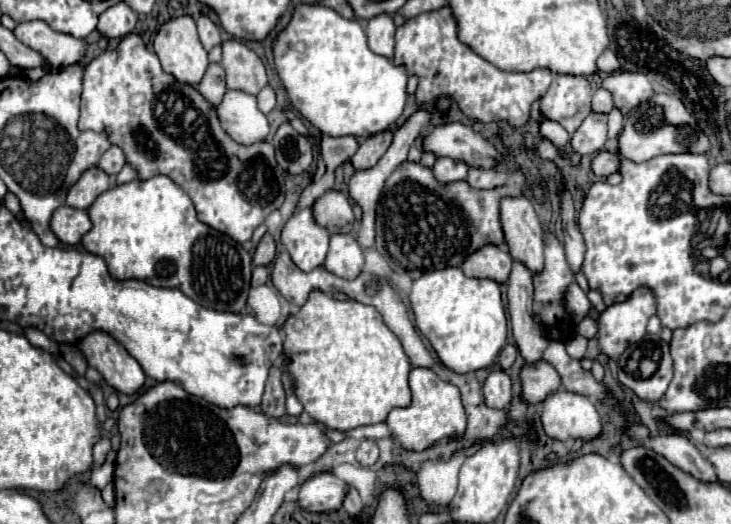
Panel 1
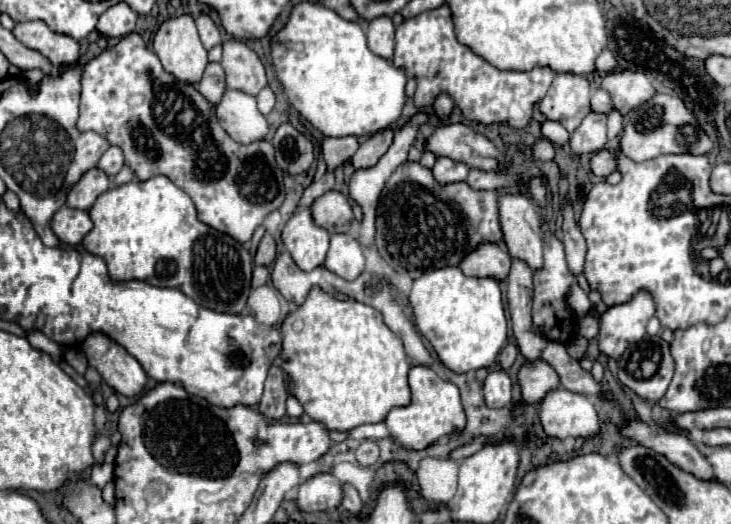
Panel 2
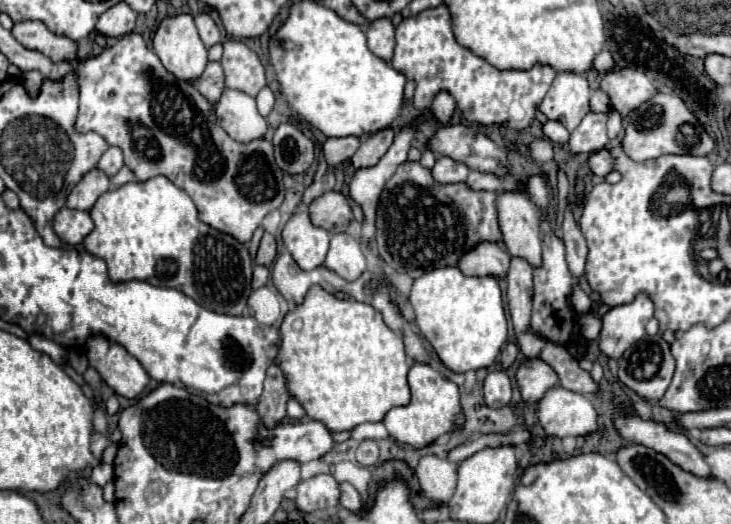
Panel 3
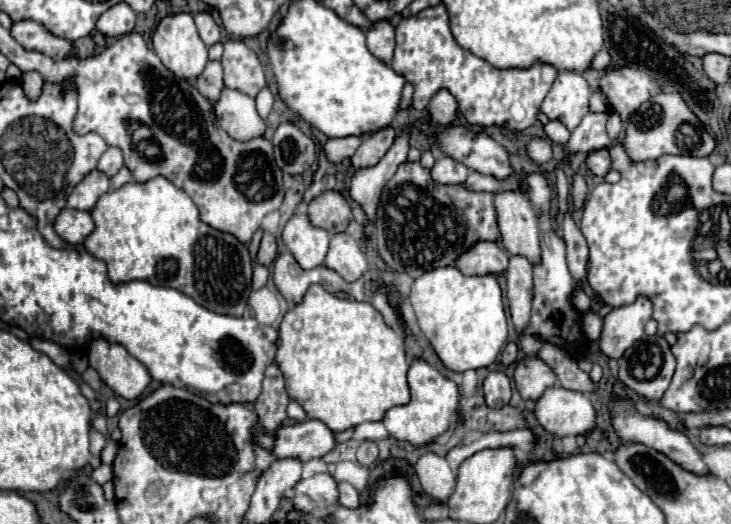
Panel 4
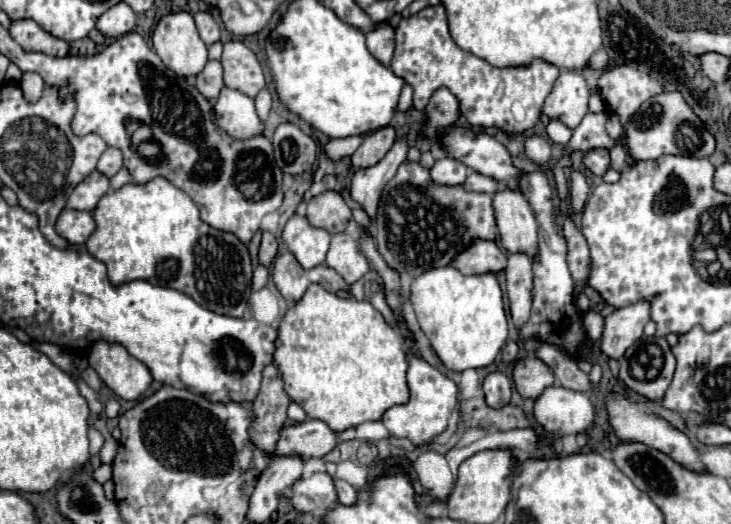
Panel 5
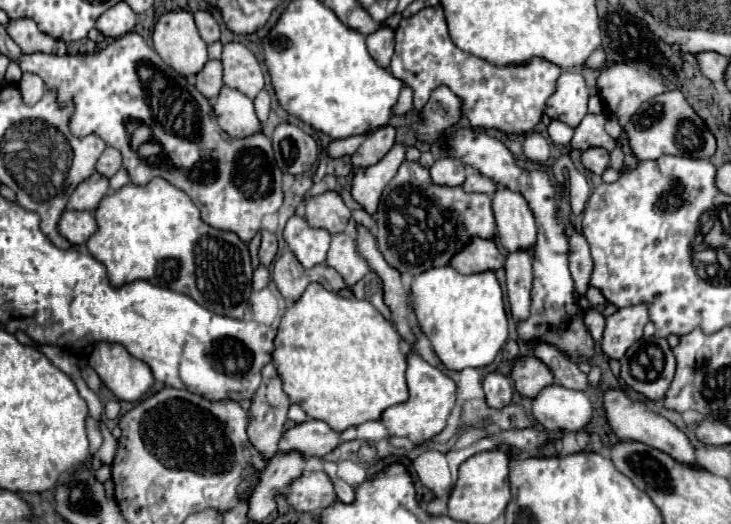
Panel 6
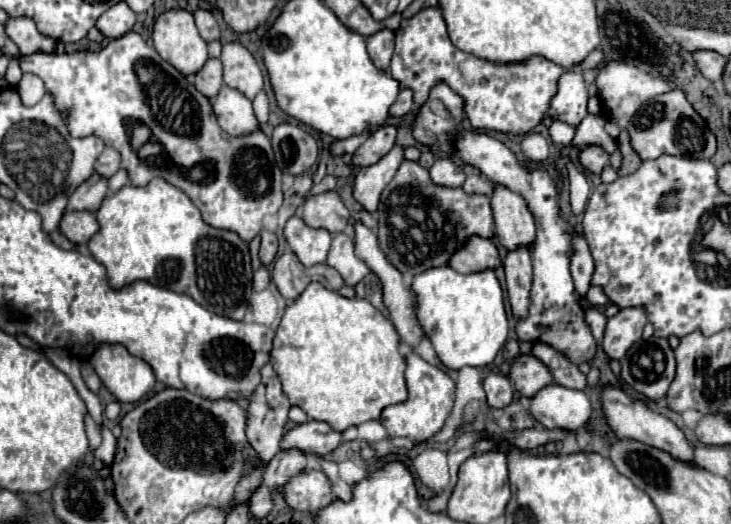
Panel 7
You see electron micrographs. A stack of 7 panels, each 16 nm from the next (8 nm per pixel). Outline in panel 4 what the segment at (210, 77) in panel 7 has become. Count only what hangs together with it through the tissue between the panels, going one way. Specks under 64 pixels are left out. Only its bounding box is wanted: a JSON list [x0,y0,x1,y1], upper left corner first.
[196,62,224,102]

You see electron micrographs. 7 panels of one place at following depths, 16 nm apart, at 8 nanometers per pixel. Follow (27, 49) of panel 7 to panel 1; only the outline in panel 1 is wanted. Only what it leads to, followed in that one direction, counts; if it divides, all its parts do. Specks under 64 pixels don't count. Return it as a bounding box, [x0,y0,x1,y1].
[14,20,88,68]

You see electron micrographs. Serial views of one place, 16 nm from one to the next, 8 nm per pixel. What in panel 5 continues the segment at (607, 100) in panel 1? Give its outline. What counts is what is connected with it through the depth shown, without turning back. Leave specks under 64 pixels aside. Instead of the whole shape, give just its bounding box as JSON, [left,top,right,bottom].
[588,90,608,113]

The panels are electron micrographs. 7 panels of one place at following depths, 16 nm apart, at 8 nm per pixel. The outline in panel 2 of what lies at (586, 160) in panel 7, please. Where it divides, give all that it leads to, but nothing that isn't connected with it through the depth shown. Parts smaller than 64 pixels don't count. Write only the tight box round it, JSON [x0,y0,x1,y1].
[590,150,618,176]

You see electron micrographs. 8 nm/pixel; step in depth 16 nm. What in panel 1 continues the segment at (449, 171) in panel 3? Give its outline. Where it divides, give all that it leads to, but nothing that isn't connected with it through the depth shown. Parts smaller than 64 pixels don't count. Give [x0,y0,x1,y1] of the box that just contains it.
[432,158,468,182]

